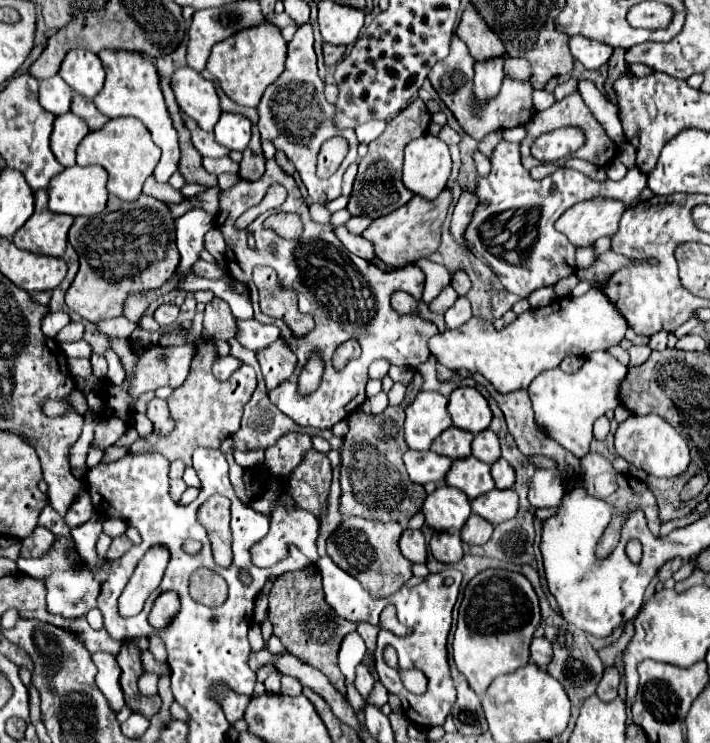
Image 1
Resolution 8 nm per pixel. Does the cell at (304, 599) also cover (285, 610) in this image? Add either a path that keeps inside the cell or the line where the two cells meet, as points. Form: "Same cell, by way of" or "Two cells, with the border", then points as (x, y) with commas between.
Same cell, by way of (293, 600)

